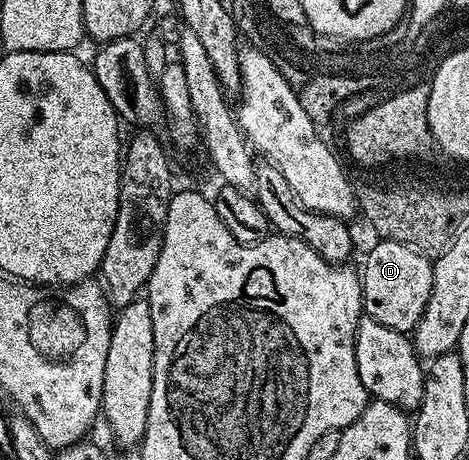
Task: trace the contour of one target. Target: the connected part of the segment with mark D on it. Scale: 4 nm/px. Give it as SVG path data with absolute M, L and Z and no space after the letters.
M384 239L376 242L365 257L365 266L360 266L361 308L364 316L383 323L406 335L423 319L427 301L431 299L433 282L433 261L425 254L407 247L407 243L395 243Z

